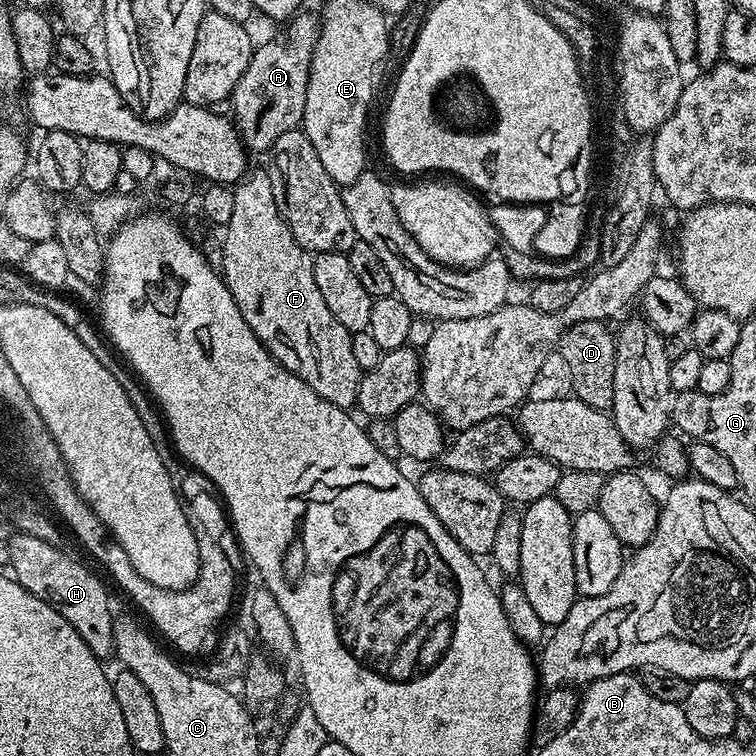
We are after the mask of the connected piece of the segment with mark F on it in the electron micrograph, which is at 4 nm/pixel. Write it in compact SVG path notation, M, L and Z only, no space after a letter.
M249 170L244 173L244 177L236 181L232 188L232 193L234 194L234 211L230 213L230 222L223 229L224 268L222 267L222 275L224 282L227 284L230 294L234 298L234 302L238 306L242 318L246 318L250 330L254 330L254 334L266 346L268 353L270 353L283 368L290 370L290 374L302 378L302 382L306 382L306 386L310 386L310 390L314 390L314 394L326 398L326 402L330 402L334 406L338 406L345 410L351 409L358 398L360 377L362 375L362 370L358 366L358 361L354 358L352 333L346 330L346 326L342 326L342 322L338 322L338 318L334 318L334 314L330 314L330 309L326 307L326 302L322 302L322 294L318 290L318 282L314 282L314 270L312 269L313 257L305 252L303 246L294 238L294 234L290 234L290 226L284 221L282 208L278 203L277 189L276 192L272 189L273 177L271 175L269 176L270 177L264 172Z

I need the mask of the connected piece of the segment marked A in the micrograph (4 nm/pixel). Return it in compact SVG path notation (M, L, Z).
M304 10L292 17L287 28L288 40L272 40L253 51L250 66L246 66L246 74L242 74L230 97L236 129L252 154L267 153L286 130L301 127L304 119L308 67L320 33L320 20Z

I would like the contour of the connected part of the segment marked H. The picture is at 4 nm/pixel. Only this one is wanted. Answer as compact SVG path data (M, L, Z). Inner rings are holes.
M16 532L13 537L8 540L11 575L23 588L30 590L30 594L54 606L54 610L58 610L58 614L62 614L62 618L66 618L66 622L70 622L70 626L78 630L82 642L90 646L95 656L111 657L114 652L114 615L108 609L108 592L104 589L103 582L86 565L79 564L72 556L67 556L63 547L42 542L42 538L34 538L25 532Z

